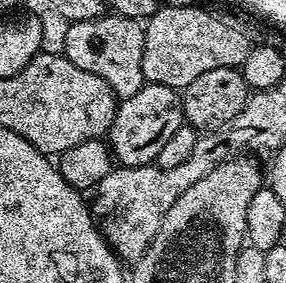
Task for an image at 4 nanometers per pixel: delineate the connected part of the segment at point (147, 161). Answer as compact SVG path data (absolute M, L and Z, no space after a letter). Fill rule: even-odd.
M145 83L138 91L134 91L134 95L123 98L117 104L112 125L106 134L107 140L110 142L111 156L115 160L117 157L117 162L126 167L151 165L155 162L158 151L162 151L162 147L169 141L170 135L174 135L174 131L178 131L178 127L183 124L185 124L185 118L181 94L165 85Z

